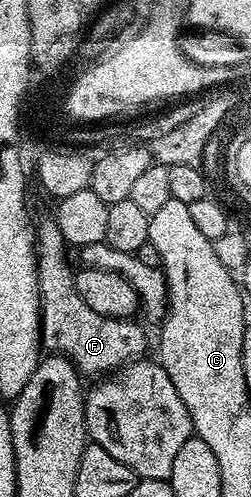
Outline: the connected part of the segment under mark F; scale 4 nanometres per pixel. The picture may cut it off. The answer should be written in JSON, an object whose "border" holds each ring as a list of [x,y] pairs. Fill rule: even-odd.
{"border":[[[49,217],[41,224],[36,224],[35,251],[37,284],[41,294],[42,348],[46,352],[69,359],[85,377],[105,377],[140,360],[145,351],[146,328],[133,319],[103,317],[95,313],[95,309],[89,308],[83,297],[79,297],[79,289],[75,289],[73,284],[75,267],[69,264],[69,259],[65,256],[67,244],[63,233],[59,233],[56,218]]]}

